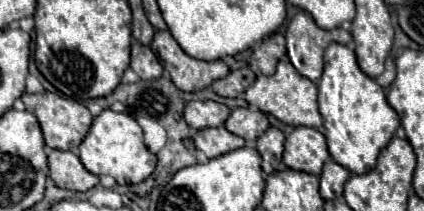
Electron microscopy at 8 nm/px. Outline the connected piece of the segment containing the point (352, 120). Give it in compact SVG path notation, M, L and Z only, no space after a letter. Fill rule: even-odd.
M331 43L325 51L325 69L319 81L319 113L325 119L321 131L331 157L351 173L371 171L379 151L399 127L399 115L387 103L383 87L359 69L355 53L341 43Z

